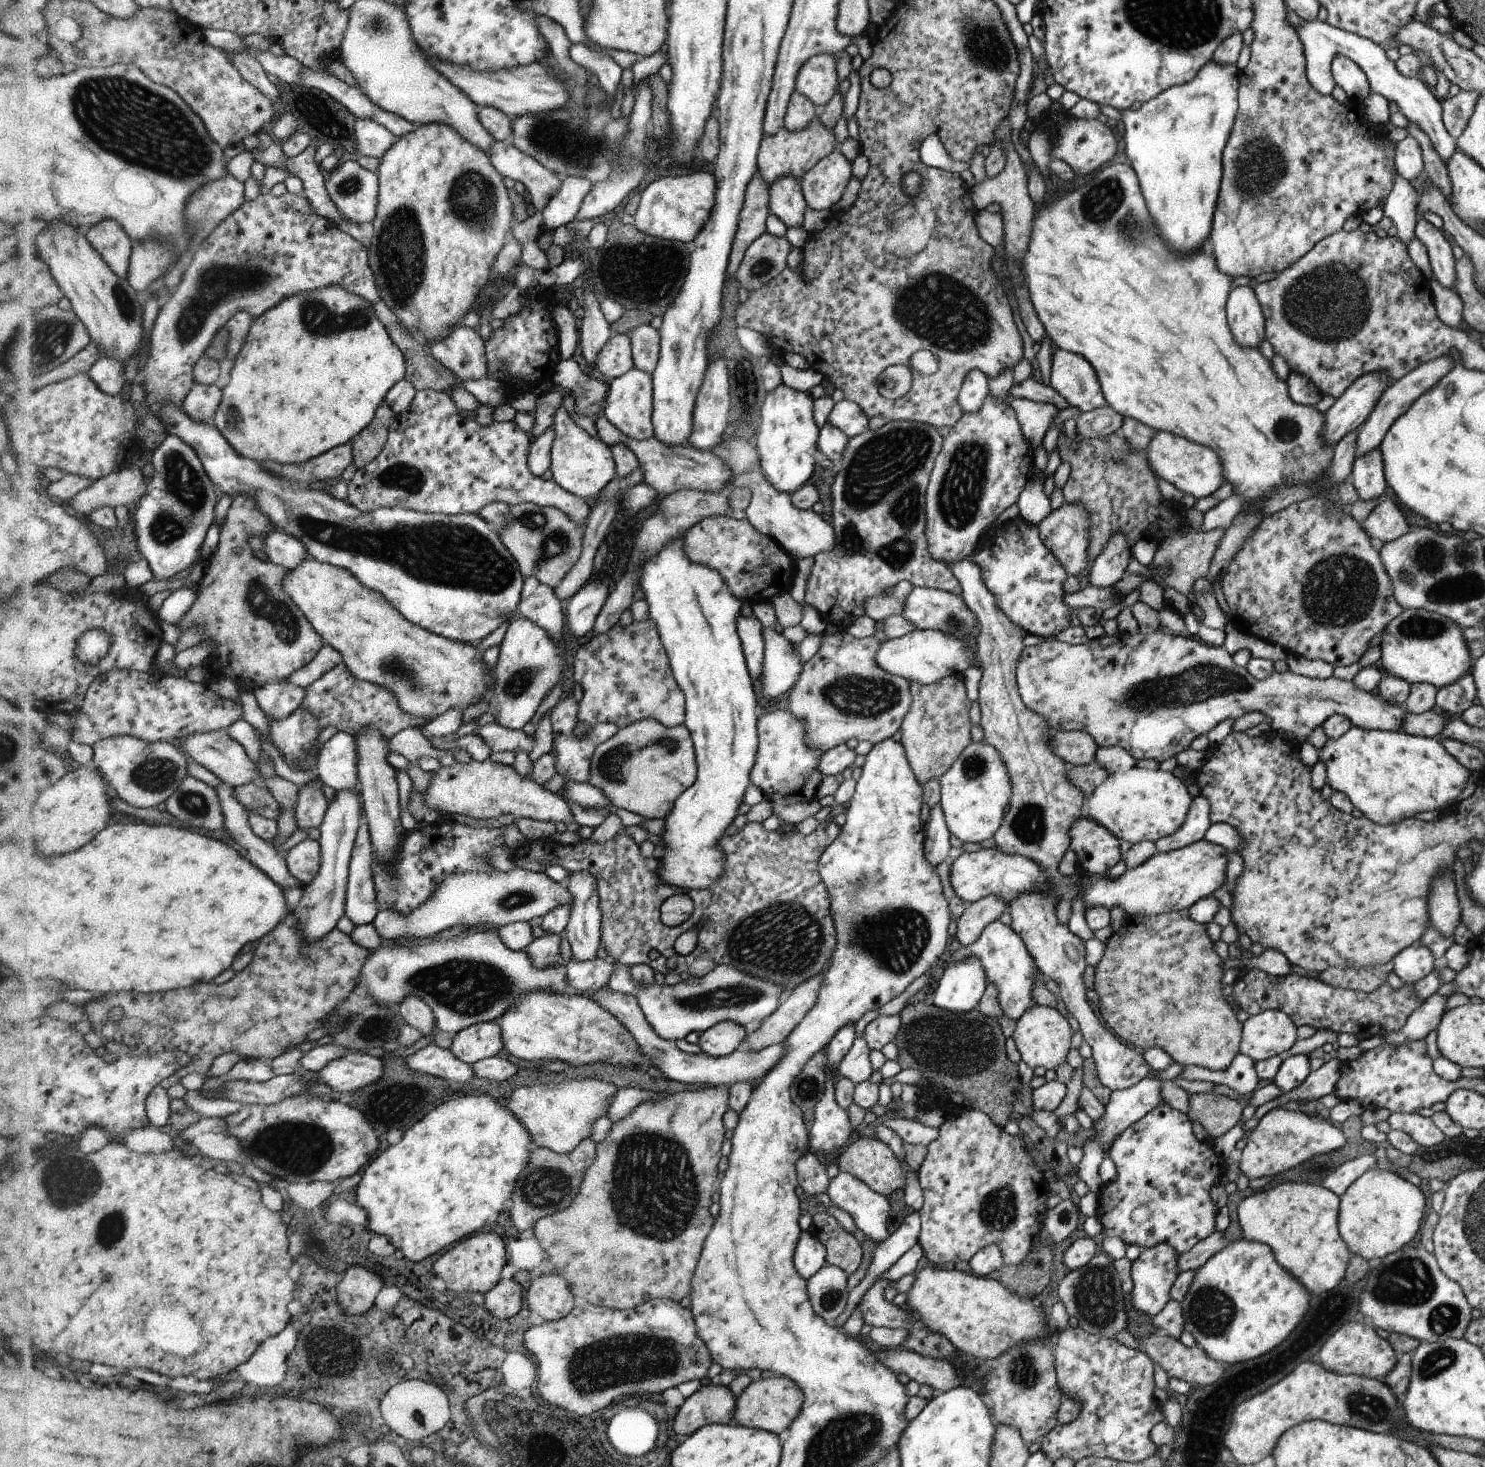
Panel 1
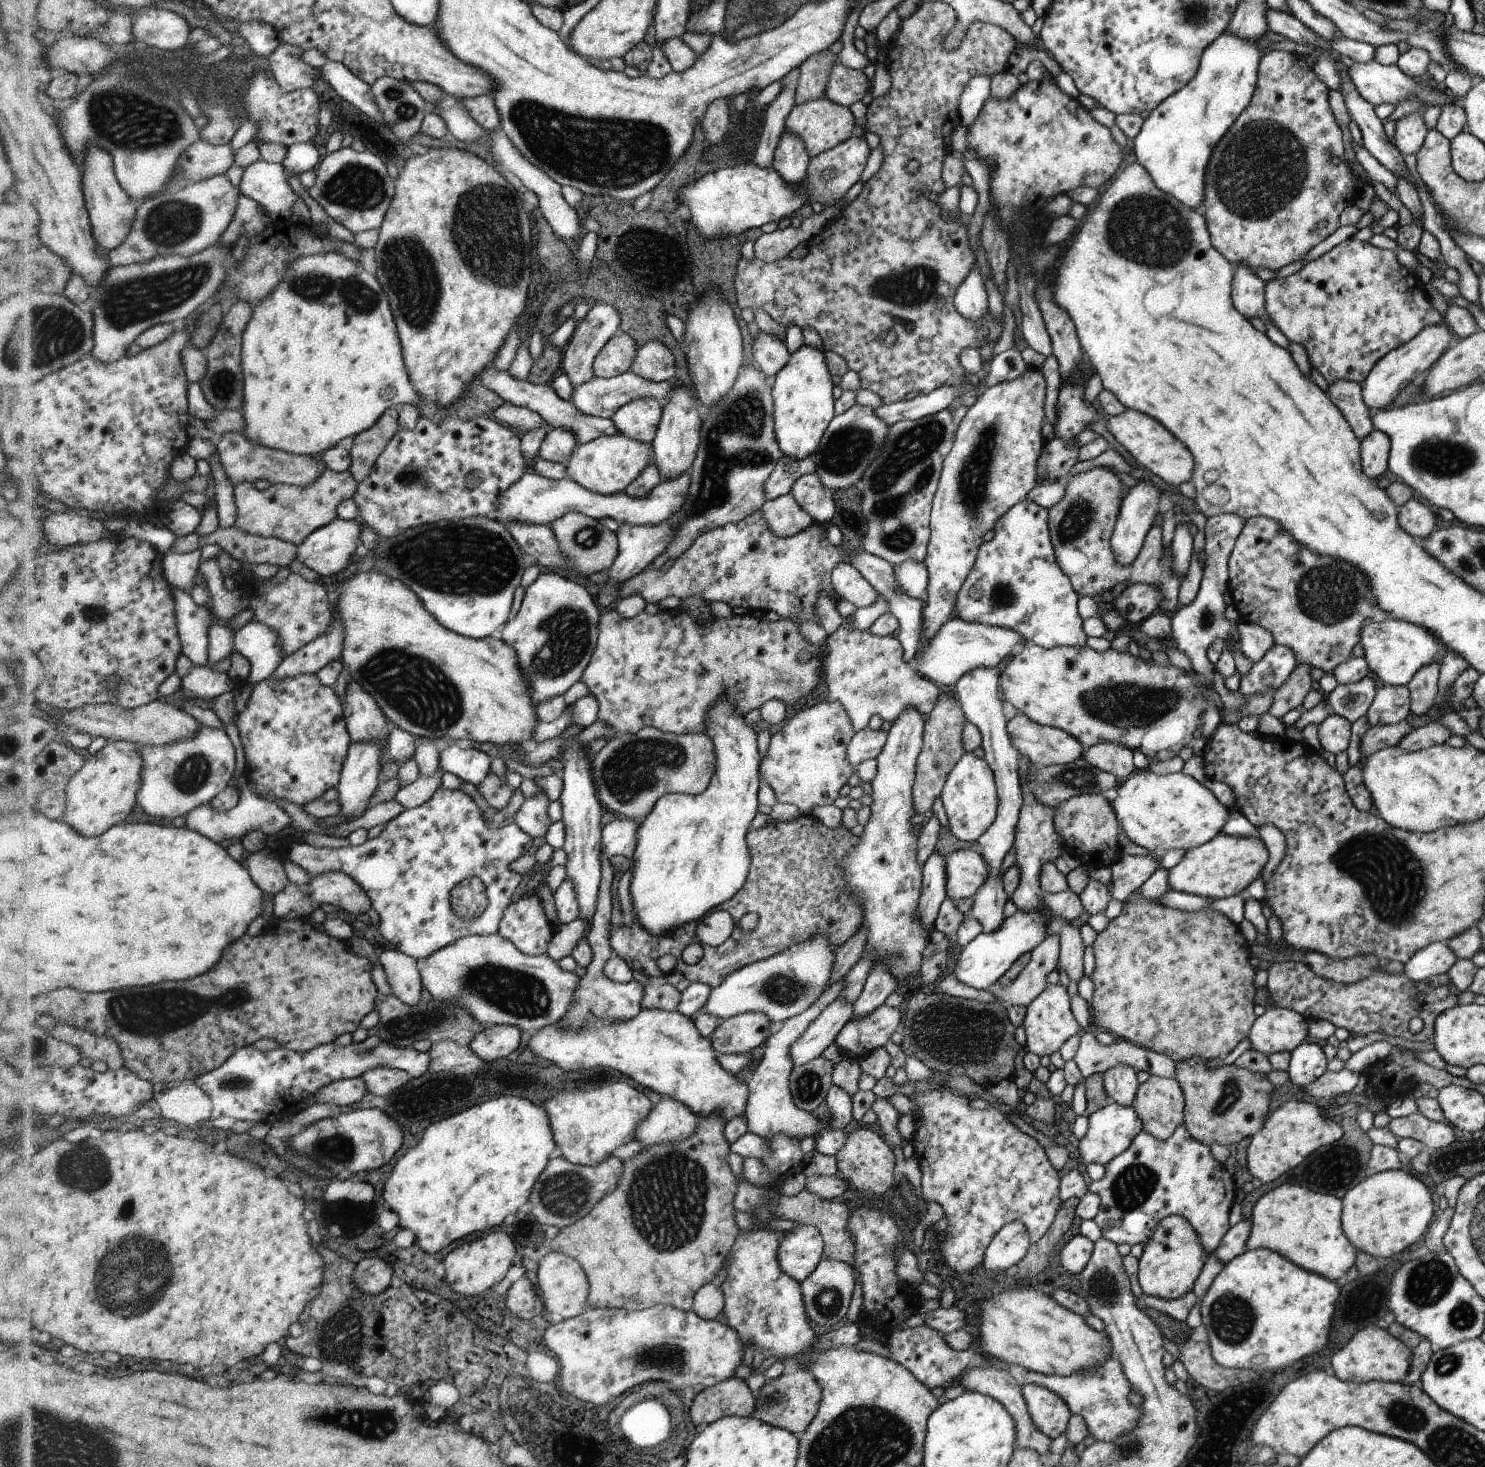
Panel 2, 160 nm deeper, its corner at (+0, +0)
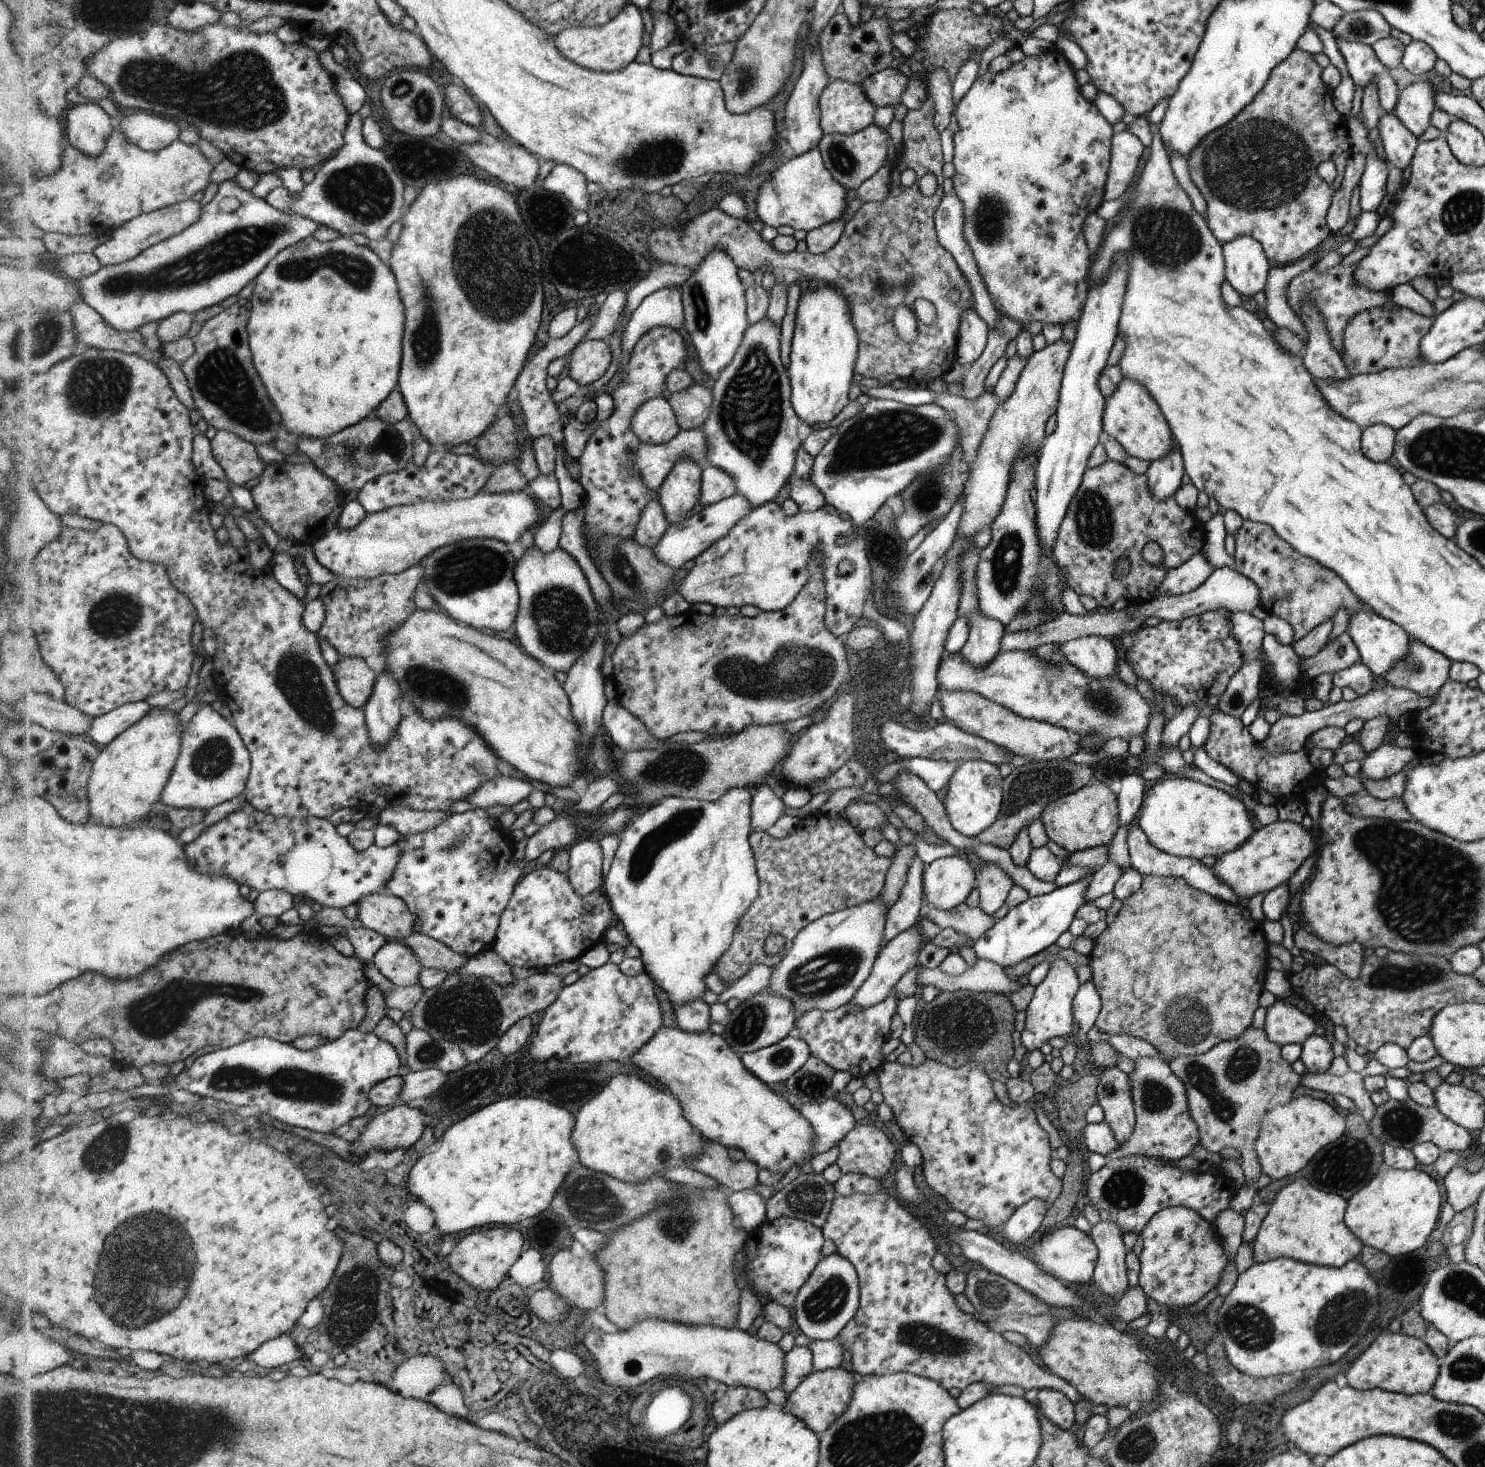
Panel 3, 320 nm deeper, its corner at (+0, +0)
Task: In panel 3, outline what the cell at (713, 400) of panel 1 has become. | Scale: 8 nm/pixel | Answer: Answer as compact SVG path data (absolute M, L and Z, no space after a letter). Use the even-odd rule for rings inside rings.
M720 247L707 251L701 263L692 270L682 286L683 322L686 330L690 332L690 340L694 344L701 367L716 379L733 360L745 336L745 330L749 328L744 286L738 278L738 265L735 260Z

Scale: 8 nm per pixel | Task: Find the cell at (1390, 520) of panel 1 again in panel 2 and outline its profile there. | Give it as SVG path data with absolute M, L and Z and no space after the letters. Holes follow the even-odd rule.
M1411 499L1398 510L1400 526L1416 538L1428 538L1436 530L1436 514L1434 510L1420 502L1420 499Z

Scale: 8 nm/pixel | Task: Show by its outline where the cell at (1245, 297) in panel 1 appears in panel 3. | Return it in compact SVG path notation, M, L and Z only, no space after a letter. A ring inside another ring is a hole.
M1240 235L1222 244L1225 279L1244 300L1265 290L1272 263L1267 259L1262 243L1252 235Z

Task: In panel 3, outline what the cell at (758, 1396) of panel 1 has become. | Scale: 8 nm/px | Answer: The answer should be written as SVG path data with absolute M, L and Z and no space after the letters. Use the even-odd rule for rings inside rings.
M836 1367L835 1369L824 1369L810 1374L802 1384L799 1384L788 1394L784 1410L794 1413L808 1426L812 1427L818 1435L821 1435L847 1412L853 1400L854 1373L849 1367Z

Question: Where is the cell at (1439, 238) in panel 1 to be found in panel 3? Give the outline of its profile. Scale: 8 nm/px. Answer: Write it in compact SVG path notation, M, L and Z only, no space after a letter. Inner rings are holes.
M1380 111L1379 133L1390 166L1405 169L1412 160L1418 139L1400 122L1394 111Z

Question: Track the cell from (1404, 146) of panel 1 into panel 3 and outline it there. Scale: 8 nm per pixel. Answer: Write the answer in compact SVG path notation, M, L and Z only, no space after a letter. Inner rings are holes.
M1428 79L1418 80L1404 87L1398 97L1396 116L1414 136L1419 139L1429 126L1431 114L1435 111L1435 88Z

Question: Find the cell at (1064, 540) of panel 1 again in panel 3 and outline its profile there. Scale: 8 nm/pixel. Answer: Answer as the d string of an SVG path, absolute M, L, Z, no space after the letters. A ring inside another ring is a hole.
M1107 460L1098 468L1086 469L1081 488L1078 489L1059 531L1053 554L1056 556L1055 562L1061 578L1078 595L1089 594L1098 606L1108 608L1120 598L1128 598L1129 602L1134 604L1154 602L1154 599L1159 597L1162 582L1166 580L1168 571L1179 568L1186 561L1192 561L1193 557L1202 551L1202 546L1204 523L1199 521L1195 511L1187 511L1179 506L1174 495L1167 499L1157 499L1149 487L1149 478L1145 474L1133 472L1124 463ZM1150 542L1157 542L1163 550L1163 567L1151 566L1150 562L1146 562L1146 546L1150 546ZM1120 557L1130 559L1132 570L1125 578L1116 579L1112 576L1114 562Z

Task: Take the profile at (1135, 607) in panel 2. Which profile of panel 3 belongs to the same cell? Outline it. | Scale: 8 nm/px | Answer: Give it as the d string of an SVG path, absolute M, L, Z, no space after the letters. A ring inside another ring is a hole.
M1202 551L1194 556L1192 561L1186 561L1179 568L1168 571L1159 596L1181 595L1195 591L1214 572L1214 569Z

